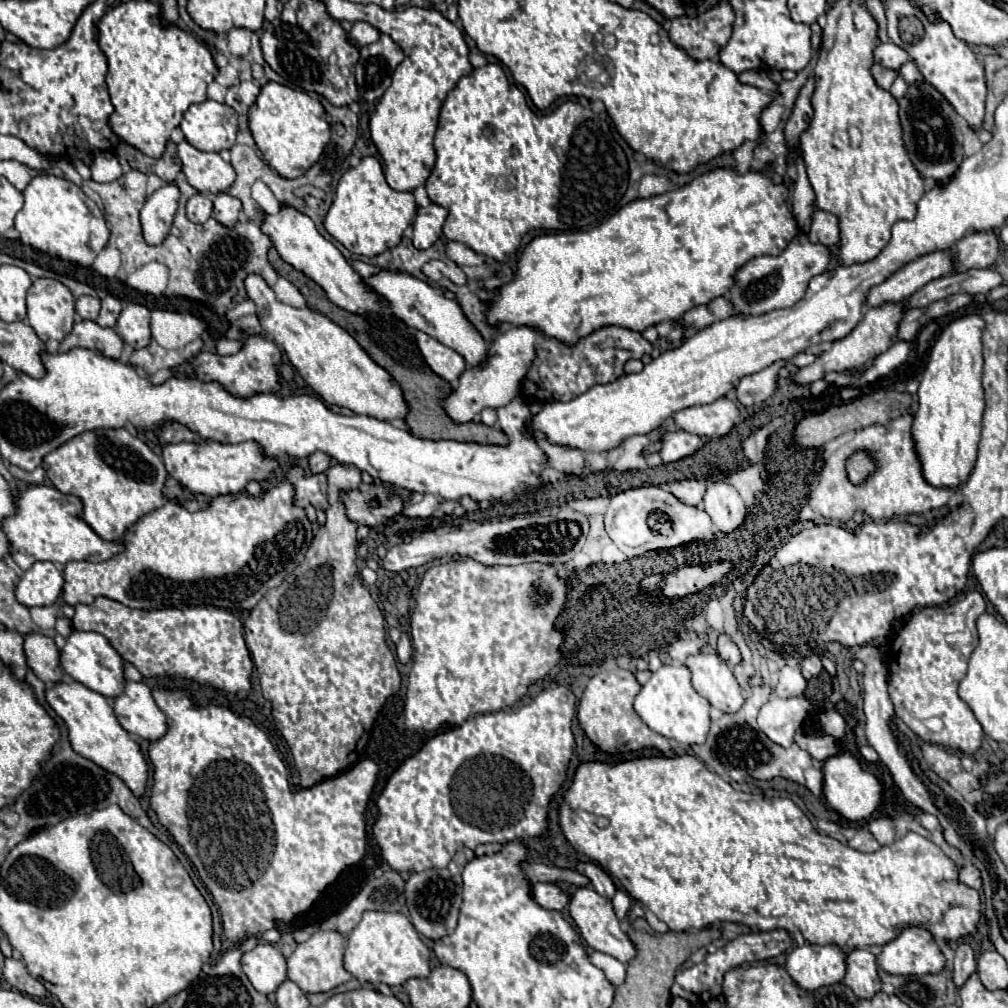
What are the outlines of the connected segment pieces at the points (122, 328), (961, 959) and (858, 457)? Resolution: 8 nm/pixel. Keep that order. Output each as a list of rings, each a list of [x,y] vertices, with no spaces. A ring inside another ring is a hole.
[[[127,304],[121,310],[115,330],[121,334],[125,344],[129,344],[131,348],[145,348],[149,344],[149,316],[149,310],[141,304]]]
[[[967,940],[959,942],[959,946],[955,950],[955,972],[953,972],[955,984],[961,988],[965,984],[965,980],[975,972],[975,968],[977,968],[975,950],[971,948],[971,944]]]
[[[855,452],[849,460],[847,460],[847,474],[849,474],[849,480],[859,484],[865,480],[865,476],[869,472],[875,470],[875,464],[873,460],[867,456],[867,452]]]

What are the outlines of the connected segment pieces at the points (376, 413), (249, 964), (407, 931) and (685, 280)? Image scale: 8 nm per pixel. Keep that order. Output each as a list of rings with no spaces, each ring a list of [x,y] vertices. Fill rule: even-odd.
[[[251,274],[245,280],[245,288],[249,298],[257,304],[257,316],[265,334],[285,350],[295,370],[327,404],[337,404],[355,414],[373,416],[385,422],[403,420],[407,416],[409,406],[399,384],[385,368],[369,358],[369,354],[347,330],[319,312],[297,310],[279,302],[261,276]]]
[[[269,942],[257,944],[241,956],[241,968],[251,980],[253,988],[261,994],[271,994],[287,978],[287,964],[279,948]]]
[[[365,912],[363,920],[355,926],[351,936],[347,938],[347,948],[345,948],[345,968],[359,980],[359,982],[369,982],[373,986],[379,986],[381,982],[387,986],[401,986],[409,978],[427,978],[431,968],[431,950],[421,942],[415,926],[411,920],[399,912]]]
[[[713,168],[697,178],[693,178],[693,182],[675,188],[671,192],[659,194],[659,196],[651,196],[651,198],[639,198],[633,200],[629,204],[625,204],[617,214],[613,214],[613,218],[609,218],[605,224],[593,228],[593,230],[585,230],[585,232],[569,232],[569,234],[543,234],[533,238],[527,248],[523,250],[519,262],[517,262],[517,272],[513,276],[513,280],[509,284],[503,284],[499,288],[499,294],[491,300],[489,312],[487,312],[487,320],[489,324],[505,324],[511,322],[515,326],[533,326],[539,328],[543,334],[557,338],[565,344],[575,344],[579,338],[591,334],[593,330],[599,330],[603,326],[621,326],[621,328],[629,328],[635,332],[643,332],[645,328],[659,324],[659,322],[673,322],[679,320],[687,310],[695,308],[695,306],[703,306],[709,304],[713,298],[717,296],[725,296],[729,292],[729,288],[735,282],[735,274],[737,270],[757,258],[757,256],[777,256],[785,250],[785,246],[795,238],[797,234],[797,222],[795,216],[789,208],[789,186],[775,182],[773,176],[769,176],[769,172],[757,172],[757,170],[749,170],[747,174],[739,174],[737,170],[731,168]]]

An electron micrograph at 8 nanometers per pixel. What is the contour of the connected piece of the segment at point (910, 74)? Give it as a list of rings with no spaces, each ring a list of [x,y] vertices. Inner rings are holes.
[[[909,60],[905,66],[901,66],[901,76],[905,78],[905,82],[907,84],[911,84],[911,86],[915,86],[917,82],[921,82],[921,74],[919,74],[919,70],[917,70],[917,64],[913,62],[913,60]]]

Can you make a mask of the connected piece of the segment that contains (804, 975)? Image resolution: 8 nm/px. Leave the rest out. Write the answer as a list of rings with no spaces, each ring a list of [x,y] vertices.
[[[805,944],[795,948],[787,956],[785,968],[803,990],[813,992],[821,986],[829,986],[843,980],[847,970],[845,958],[847,950],[837,944]]]

